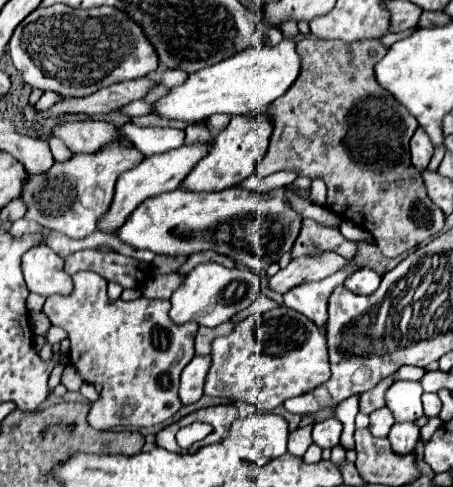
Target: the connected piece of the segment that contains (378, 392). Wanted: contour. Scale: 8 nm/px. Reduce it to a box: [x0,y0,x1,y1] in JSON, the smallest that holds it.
[360,377,392,415]

